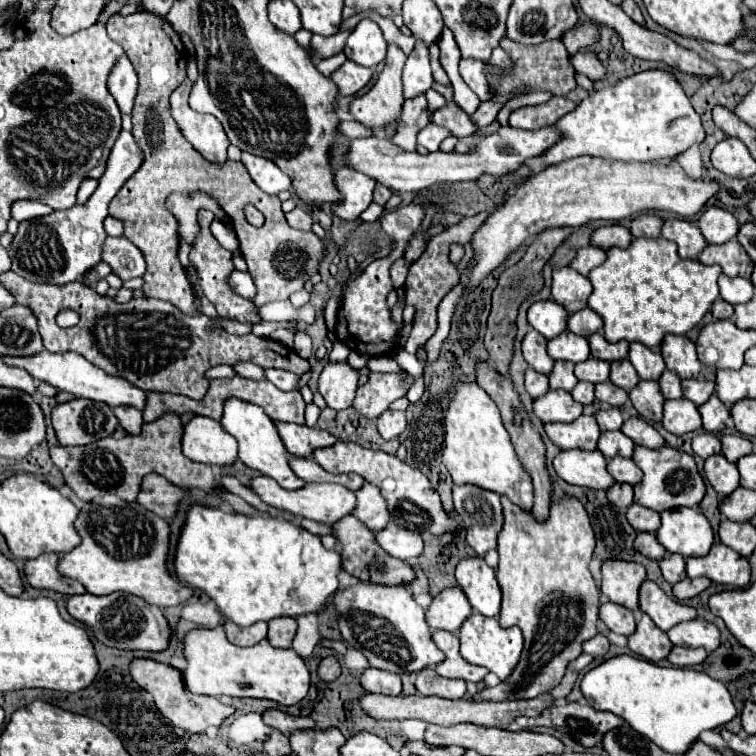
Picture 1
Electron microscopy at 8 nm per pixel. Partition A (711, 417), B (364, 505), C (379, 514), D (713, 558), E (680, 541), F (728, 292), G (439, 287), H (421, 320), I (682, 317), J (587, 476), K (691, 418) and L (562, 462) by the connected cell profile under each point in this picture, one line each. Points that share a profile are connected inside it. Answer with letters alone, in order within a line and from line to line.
A
B C
D
E
F
G H
I
J L
K

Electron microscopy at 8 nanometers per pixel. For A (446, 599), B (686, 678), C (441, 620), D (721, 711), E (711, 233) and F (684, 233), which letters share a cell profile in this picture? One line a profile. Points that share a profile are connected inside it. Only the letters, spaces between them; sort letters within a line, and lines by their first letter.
A C
B D
E
F

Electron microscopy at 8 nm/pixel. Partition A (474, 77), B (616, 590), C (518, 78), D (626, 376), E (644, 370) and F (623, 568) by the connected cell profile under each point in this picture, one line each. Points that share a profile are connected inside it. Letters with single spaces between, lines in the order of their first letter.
A
B F
C
D
E

